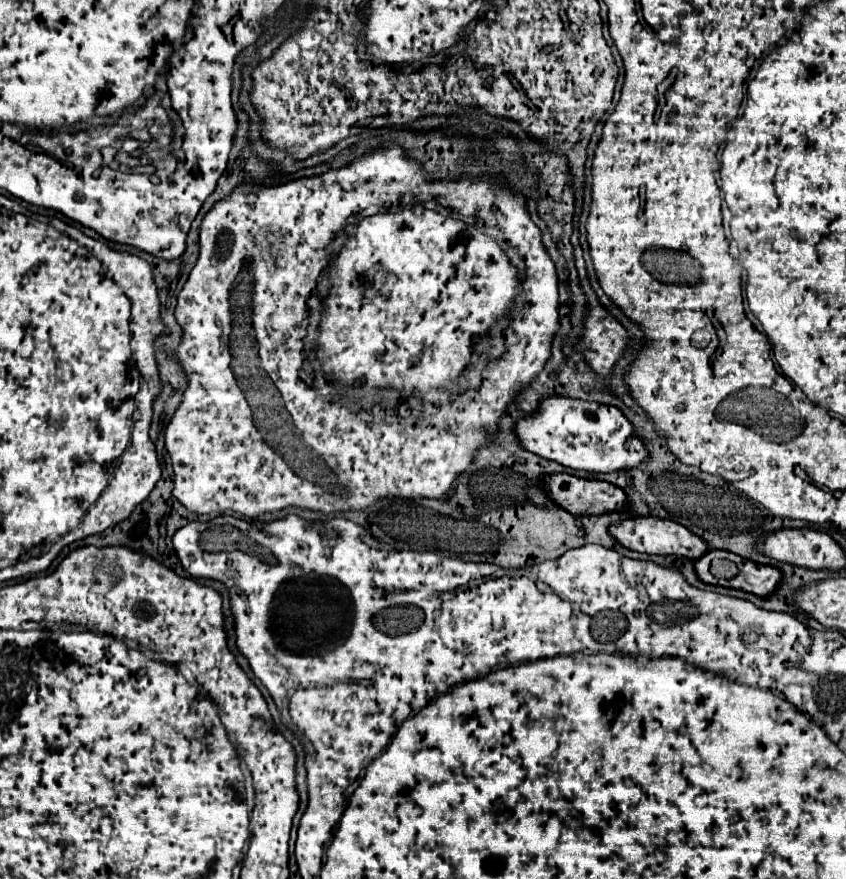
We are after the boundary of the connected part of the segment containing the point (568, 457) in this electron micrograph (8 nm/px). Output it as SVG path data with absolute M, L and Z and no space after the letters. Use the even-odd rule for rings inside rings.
M542 398L542 406L538 406L538 410L534 410L532 416L516 420L514 432L516 432L516 438L524 450L538 454L546 460L556 460L558 464L572 468L572 470L614 472L614 470L638 466L648 456L644 442L634 436L632 424L618 408L598 404L598 402L576 400L576 398Z

